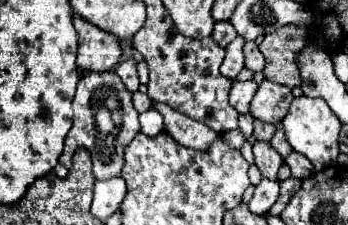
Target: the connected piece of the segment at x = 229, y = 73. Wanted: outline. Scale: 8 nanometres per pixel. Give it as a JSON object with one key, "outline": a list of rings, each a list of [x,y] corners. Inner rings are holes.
{"outline":[[[240,36],[226,46],[226,58],[224,58],[222,66],[220,66],[220,74],[222,74],[222,76],[226,76],[226,78],[230,78],[230,80],[236,80],[238,72],[244,68],[242,46],[244,46],[244,40],[242,40]]]}

